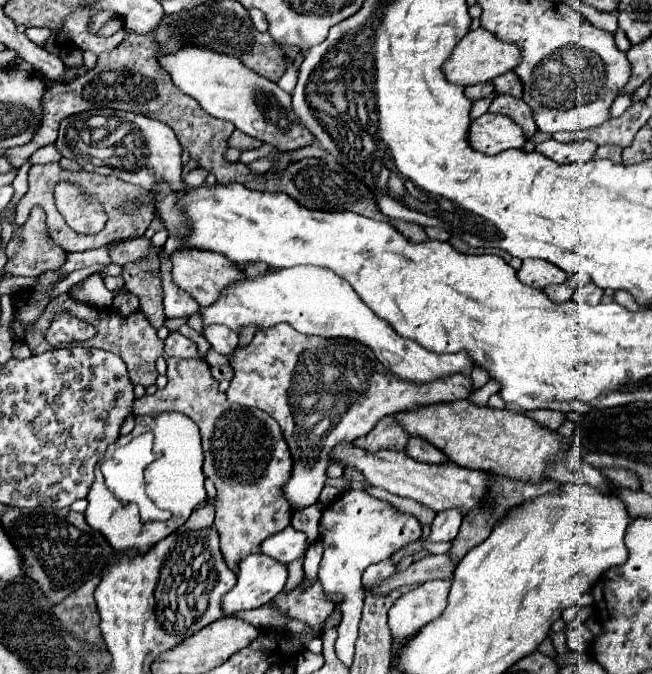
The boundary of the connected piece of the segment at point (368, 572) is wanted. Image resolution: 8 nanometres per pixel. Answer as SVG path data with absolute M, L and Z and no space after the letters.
M390 560L372 564L372 566L368 566L368 568L364 570L364 574L362 574L362 586L368 588L368 590L374 590L374 588L378 588L384 580L388 580L394 572L396 572L396 566L390 564Z

